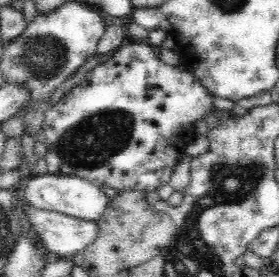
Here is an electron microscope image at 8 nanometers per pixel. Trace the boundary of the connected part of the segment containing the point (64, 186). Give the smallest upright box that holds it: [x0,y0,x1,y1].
[24,173,108,222]

